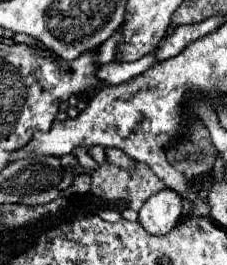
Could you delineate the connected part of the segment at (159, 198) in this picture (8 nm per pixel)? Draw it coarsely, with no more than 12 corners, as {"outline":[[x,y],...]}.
{"outline":[[161,190],[139,210],[139,224],[155,236],[181,218],[181,196]]}

